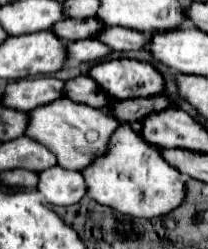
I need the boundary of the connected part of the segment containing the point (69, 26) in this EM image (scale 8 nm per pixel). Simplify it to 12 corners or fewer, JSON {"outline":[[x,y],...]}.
{"outline":[[95,17],[65,19],[53,33],[65,41],[89,39],[103,25]]}

